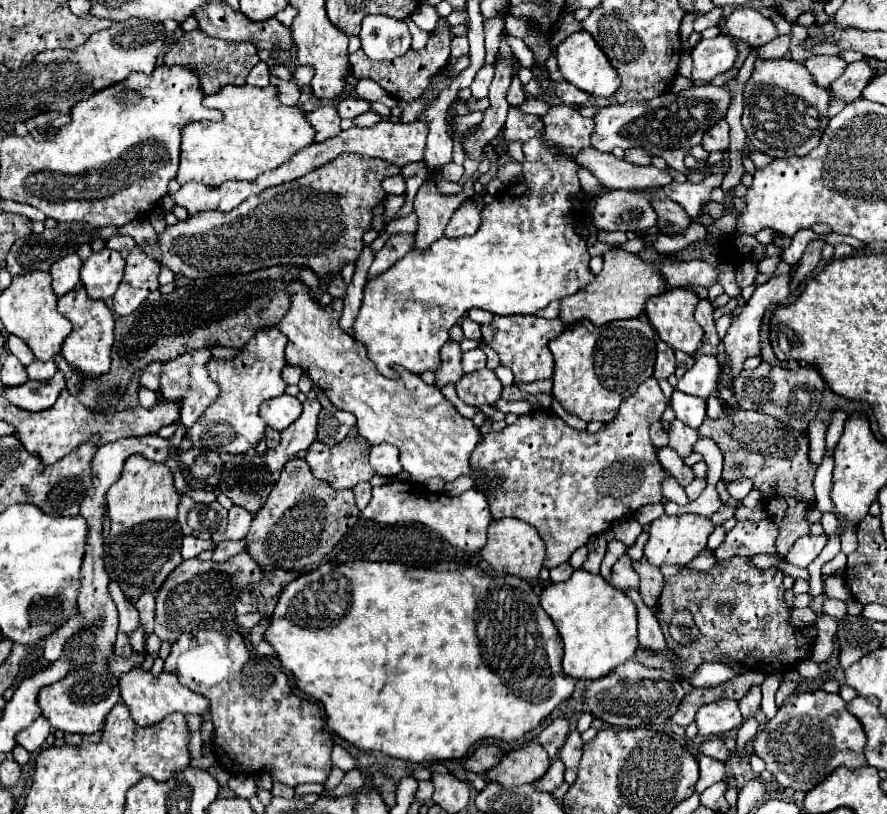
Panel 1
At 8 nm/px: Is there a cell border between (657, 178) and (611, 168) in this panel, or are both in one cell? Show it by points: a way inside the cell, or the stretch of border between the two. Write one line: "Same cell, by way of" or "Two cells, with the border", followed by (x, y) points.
Same cell, by way of (632, 182)

